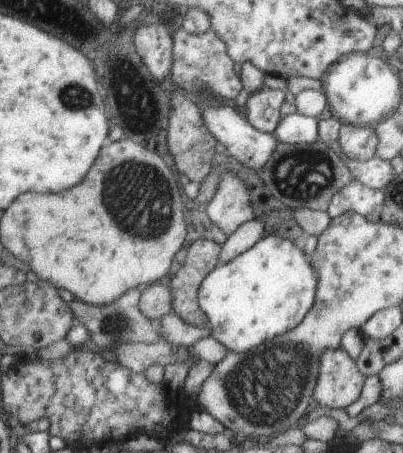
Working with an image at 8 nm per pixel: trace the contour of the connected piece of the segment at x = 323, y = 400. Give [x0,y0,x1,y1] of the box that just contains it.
[313,348,365,409]

